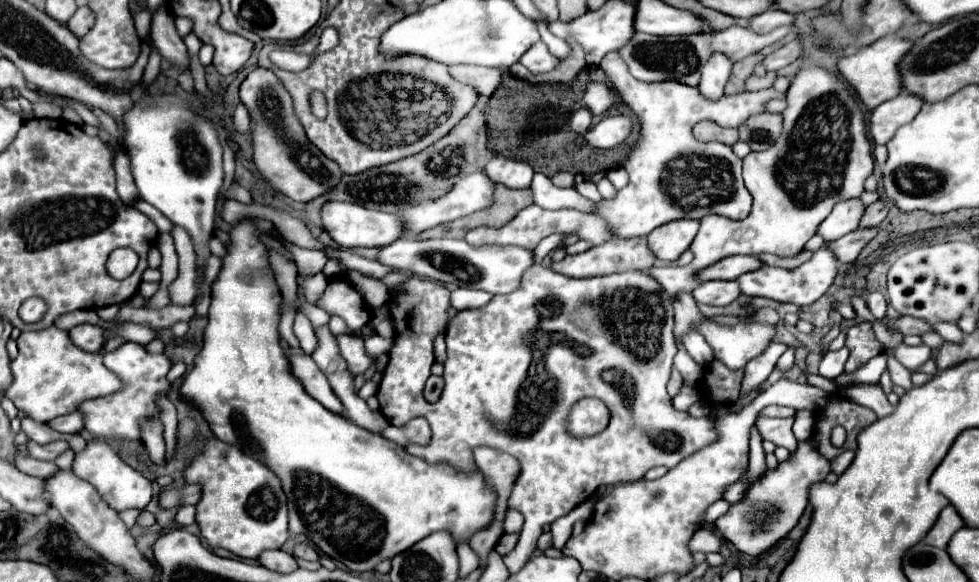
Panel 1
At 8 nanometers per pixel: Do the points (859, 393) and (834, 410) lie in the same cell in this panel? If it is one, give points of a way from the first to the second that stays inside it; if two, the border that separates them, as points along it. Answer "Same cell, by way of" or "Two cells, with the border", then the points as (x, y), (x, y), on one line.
Two cells, with the border (838, 394), (843, 399), (849, 400), (854, 404), (871, 408), (879, 419)

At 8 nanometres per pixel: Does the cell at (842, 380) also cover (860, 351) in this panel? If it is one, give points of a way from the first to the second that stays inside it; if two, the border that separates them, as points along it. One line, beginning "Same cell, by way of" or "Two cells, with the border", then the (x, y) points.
Two cells, with the border (845, 373), (849, 374), (857, 371), (868, 360), (883, 353)

